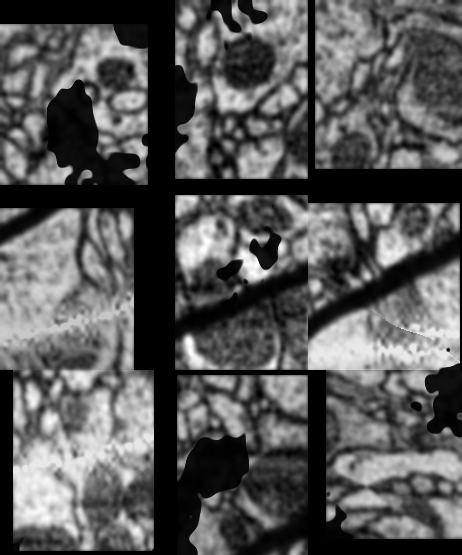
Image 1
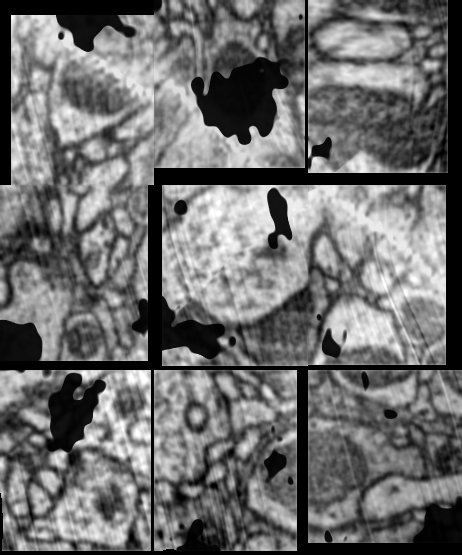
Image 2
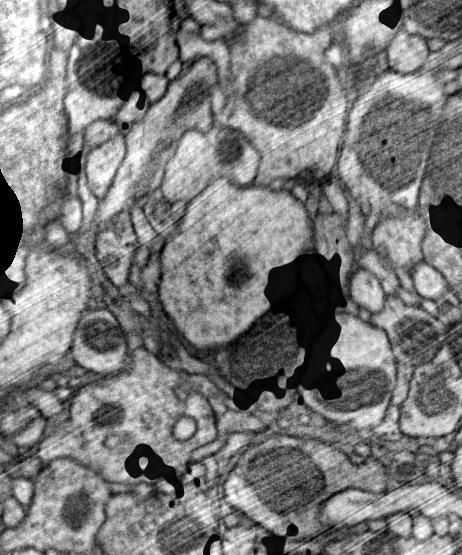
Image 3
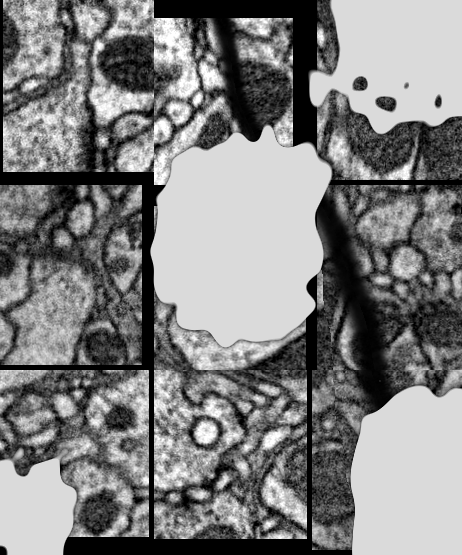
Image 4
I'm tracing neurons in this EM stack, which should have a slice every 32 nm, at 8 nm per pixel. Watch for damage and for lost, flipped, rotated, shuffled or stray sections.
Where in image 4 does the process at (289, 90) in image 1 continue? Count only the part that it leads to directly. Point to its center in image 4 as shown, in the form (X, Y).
(161, 130)

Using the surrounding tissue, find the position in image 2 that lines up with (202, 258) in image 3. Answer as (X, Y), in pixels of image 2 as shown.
(196, 253)

